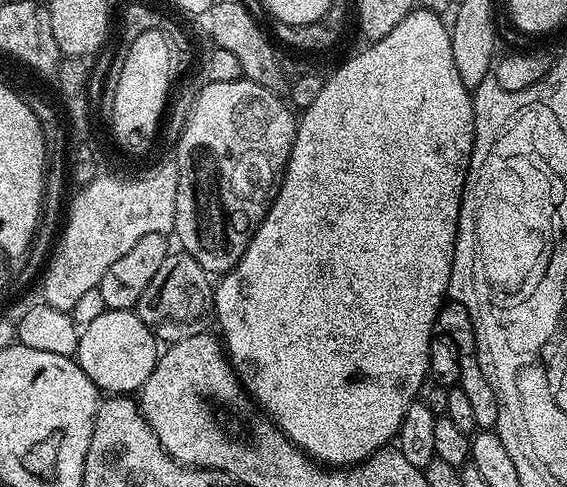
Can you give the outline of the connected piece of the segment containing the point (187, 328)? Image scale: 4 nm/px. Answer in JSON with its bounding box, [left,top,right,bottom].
[135,253,214,345]

